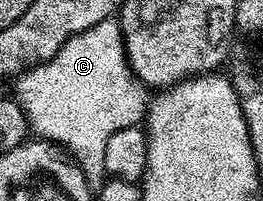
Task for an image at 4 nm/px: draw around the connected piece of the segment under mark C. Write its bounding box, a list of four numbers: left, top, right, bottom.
[16,20,148,184]

